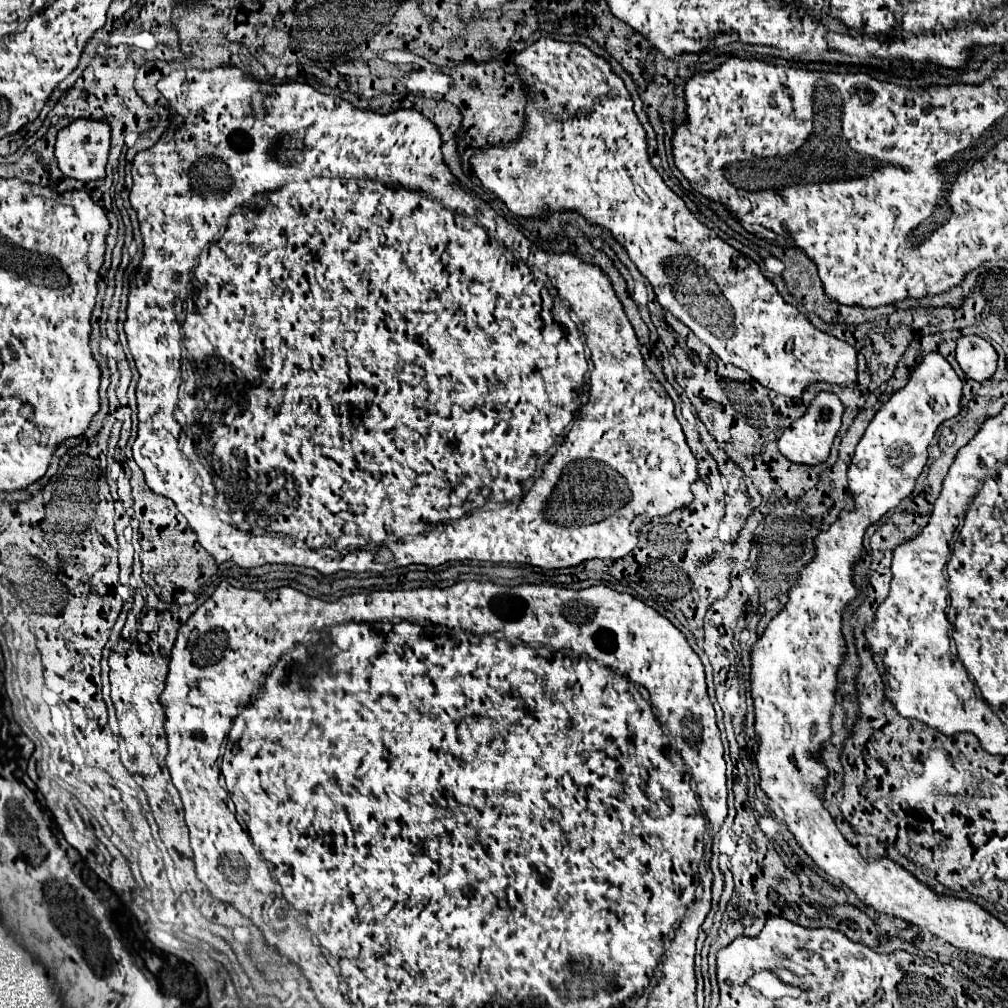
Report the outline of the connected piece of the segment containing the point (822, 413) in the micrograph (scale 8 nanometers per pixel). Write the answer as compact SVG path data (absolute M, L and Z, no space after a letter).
M819 393L813 403L809 405L807 413L793 421L783 435L779 437L779 451L793 463L797 465L819 465L829 457L829 449L833 445L835 435L839 433L841 427L841 415L843 415L843 405L841 401L831 395L831 393Z

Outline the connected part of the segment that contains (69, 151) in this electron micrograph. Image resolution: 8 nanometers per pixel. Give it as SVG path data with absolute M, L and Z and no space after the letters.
M75 119L71 125L59 131L55 143L55 157L65 177L75 177L79 181L93 181L105 177L109 149L111 149L111 129L105 121Z

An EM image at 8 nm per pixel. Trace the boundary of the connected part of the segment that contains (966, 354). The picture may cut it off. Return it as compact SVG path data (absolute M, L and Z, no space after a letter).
M977 335L959 337L957 341L957 363L969 379L987 381L997 369L997 351L989 341Z

